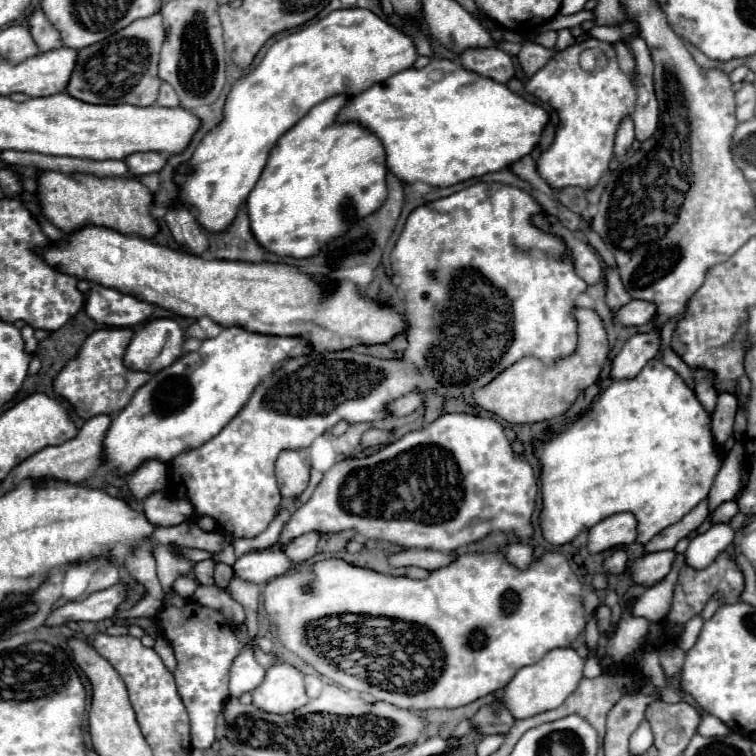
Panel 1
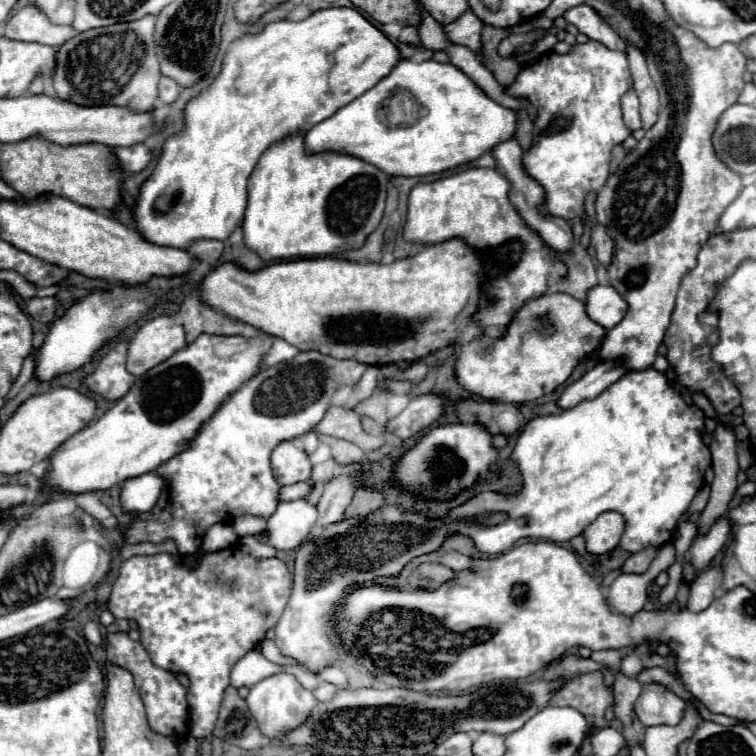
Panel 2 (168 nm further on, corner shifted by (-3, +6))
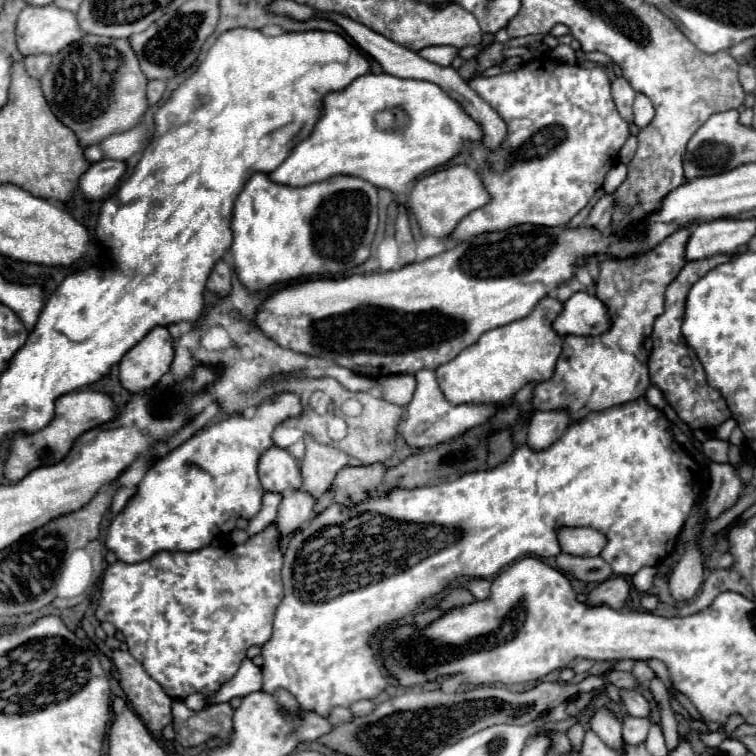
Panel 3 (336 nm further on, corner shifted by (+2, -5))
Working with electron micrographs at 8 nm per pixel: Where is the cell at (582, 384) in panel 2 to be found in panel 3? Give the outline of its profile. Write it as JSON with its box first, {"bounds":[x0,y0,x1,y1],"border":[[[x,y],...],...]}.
{"bounds":[527,408,571,450],"border":[[[565,408],[535,412],[531,418],[531,424],[529,424],[527,444],[533,450],[543,450],[543,448],[551,446],[555,440],[559,440],[563,436],[569,422],[571,422],[571,416]]]}

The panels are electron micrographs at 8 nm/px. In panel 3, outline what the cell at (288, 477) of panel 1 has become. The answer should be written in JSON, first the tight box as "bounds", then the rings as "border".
{"bounds":[259,446,301,492],"border":[[[271,446],[259,460],[259,480],[267,492],[301,488],[301,472],[297,460],[287,450]]]}

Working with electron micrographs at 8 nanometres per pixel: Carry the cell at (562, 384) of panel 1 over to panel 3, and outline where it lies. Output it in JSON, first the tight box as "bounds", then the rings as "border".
{"bounds":[435,298,565,406],"border":[[[543,298],[529,316],[485,332],[473,346],[465,348],[451,362],[441,364],[435,374],[441,392],[451,404],[503,404],[509,406],[515,394],[527,384],[551,380],[565,336],[553,330],[553,322],[563,312],[555,298]]]}

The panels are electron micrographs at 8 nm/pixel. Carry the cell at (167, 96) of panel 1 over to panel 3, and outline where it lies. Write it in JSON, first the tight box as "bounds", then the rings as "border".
{"bounds":[147,80,165,104],"border":[[[151,80],[147,84],[147,100],[149,104],[159,104],[159,100],[163,98],[165,92],[165,82],[163,80]]]}

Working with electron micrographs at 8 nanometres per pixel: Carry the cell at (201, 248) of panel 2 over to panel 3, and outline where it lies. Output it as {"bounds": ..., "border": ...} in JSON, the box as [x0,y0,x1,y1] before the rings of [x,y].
{"bounds":[207,260,231,296],"border":[[[219,260],[213,266],[213,270],[207,278],[207,290],[215,292],[219,296],[225,296],[231,292],[231,268],[223,260]]]}

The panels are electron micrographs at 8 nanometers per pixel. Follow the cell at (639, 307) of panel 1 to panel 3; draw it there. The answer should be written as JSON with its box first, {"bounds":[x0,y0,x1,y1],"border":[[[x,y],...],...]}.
{"bounds":[553,292,611,336],"border":[[[577,292],[563,304],[563,312],[557,316],[553,328],[563,336],[599,336],[611,328],[611,318],[607,316],[607,306],[597,296]]]}

